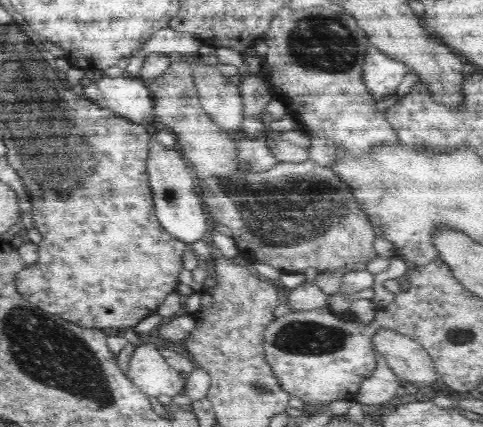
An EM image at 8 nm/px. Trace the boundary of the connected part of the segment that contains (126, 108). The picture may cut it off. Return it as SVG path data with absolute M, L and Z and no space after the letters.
M106 75L97 82L97 87L102 104L118 117L141 125L153 116L153 94L142 78Z

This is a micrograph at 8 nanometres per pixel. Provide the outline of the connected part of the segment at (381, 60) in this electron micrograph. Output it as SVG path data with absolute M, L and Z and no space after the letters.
M370 48L364 62L364 82L374 99L380 101L396 94L398 84L408 74L408 66L392 60L376 48Z

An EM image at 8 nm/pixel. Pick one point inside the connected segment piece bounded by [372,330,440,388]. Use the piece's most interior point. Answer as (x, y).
(410, 362)

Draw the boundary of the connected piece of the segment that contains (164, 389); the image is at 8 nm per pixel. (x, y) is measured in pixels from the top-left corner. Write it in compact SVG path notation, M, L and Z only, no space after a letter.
M147 342L136 347L134 355L128 363L128 375L132 383L148 396L178 396L185 388L185 382L176 372L175 368L168 365L159 350Z

